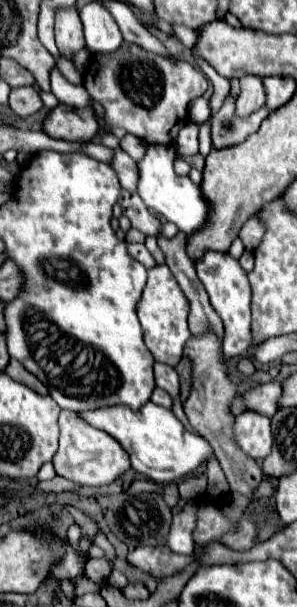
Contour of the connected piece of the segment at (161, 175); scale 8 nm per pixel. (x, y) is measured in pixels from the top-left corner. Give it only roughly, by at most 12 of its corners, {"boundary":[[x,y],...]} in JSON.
{"boundary":[[148,145],[140,197],[186,235],[208,223],[210,201],[176,175],[172,145]]}

